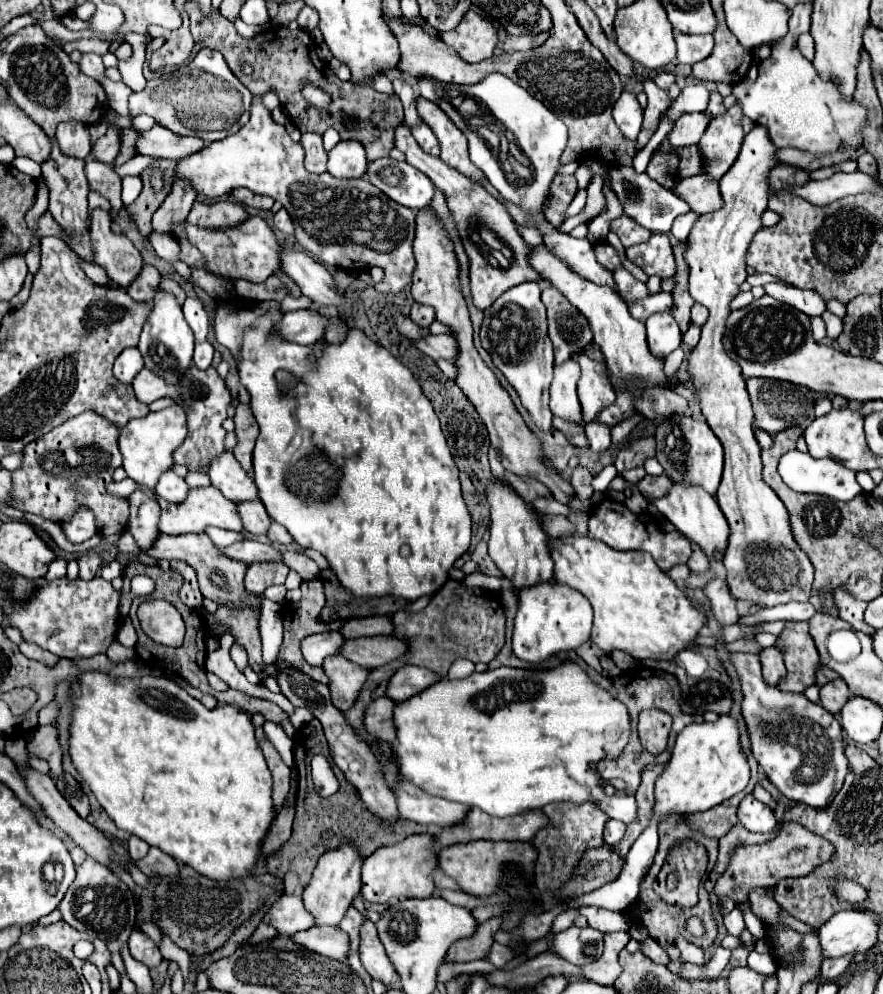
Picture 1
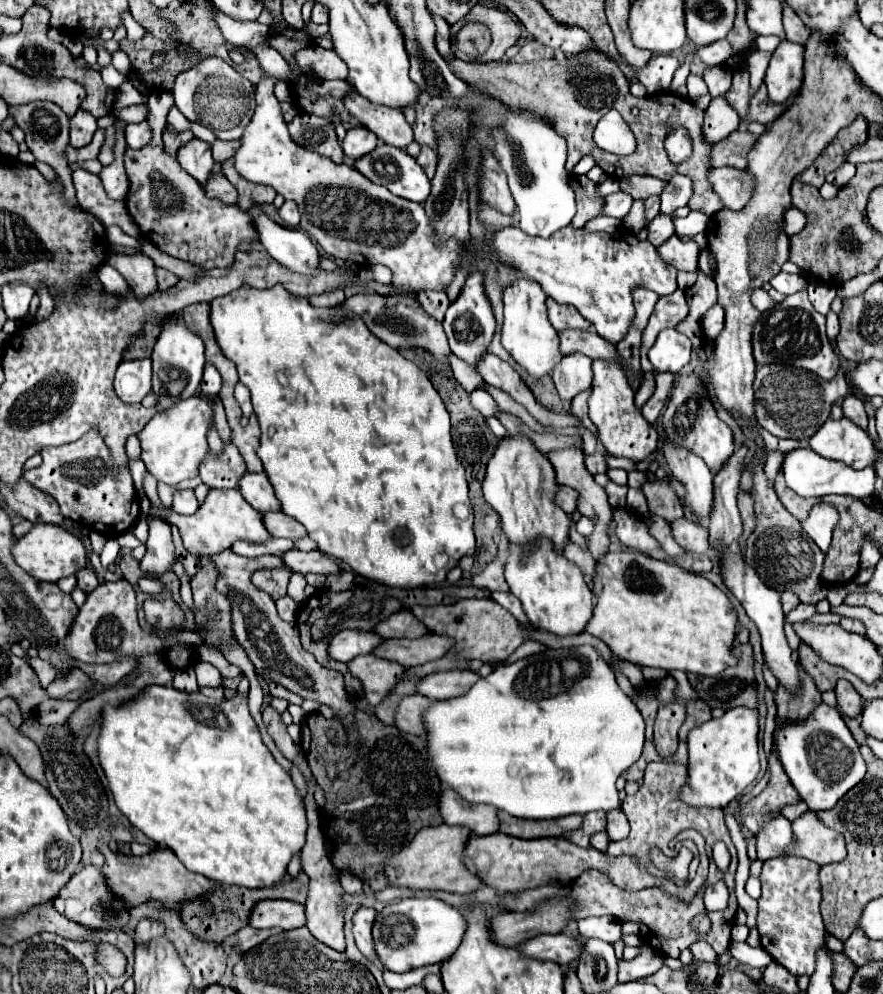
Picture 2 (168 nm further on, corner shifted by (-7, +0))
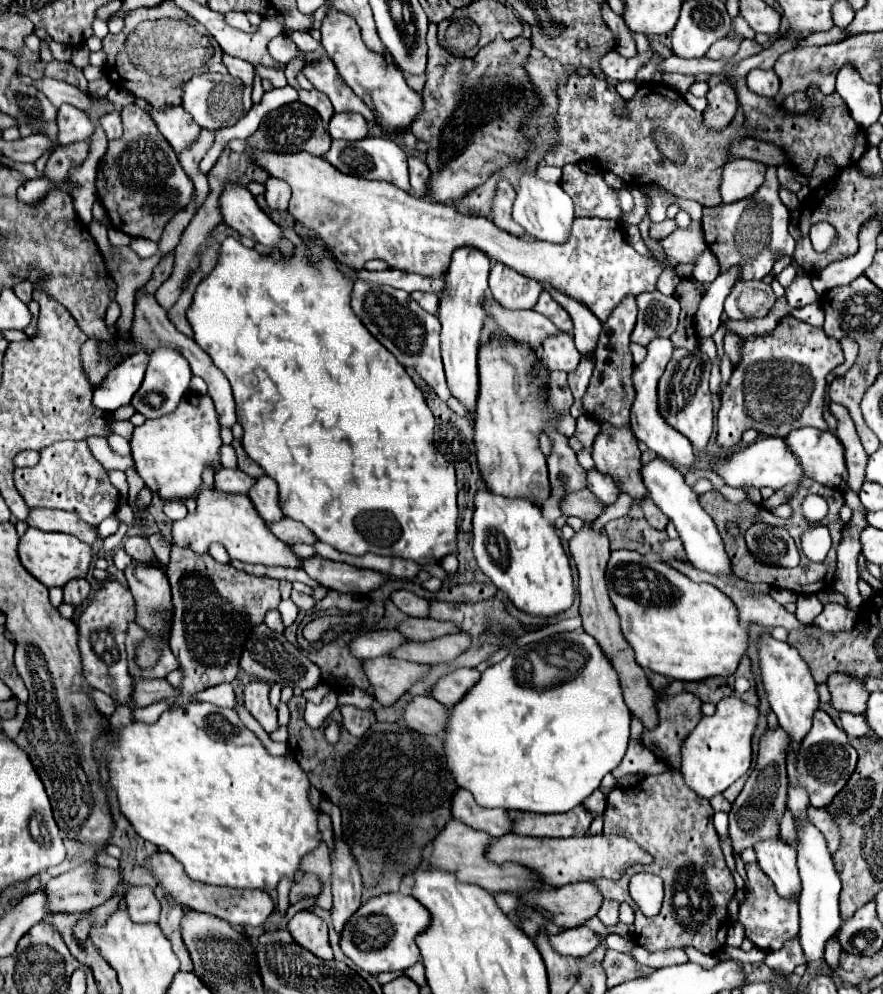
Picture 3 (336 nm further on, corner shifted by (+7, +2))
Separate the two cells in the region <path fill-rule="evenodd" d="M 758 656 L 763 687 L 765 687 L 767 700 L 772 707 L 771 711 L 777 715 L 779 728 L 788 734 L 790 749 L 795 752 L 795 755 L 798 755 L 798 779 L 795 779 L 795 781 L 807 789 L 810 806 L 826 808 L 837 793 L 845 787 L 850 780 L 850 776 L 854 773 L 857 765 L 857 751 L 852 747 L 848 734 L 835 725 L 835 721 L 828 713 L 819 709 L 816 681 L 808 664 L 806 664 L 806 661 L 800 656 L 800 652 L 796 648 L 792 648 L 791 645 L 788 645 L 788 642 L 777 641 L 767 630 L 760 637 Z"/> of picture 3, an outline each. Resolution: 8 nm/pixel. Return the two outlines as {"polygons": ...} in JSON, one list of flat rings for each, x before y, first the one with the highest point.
{"polygons":[[[768,630,760,637,758,656,763,687,772,707,771,711,777,715,779,728,788,734,790,749,796,752,804,737,810,732,814,712,819,709,816,681,800,652,788,645,788,642,774,639]],[[820,709,814,712,810,732,804,737,795,755,798,755,798,779,795,781,807,789,810,806,817,808,830,805,848,783,857,765,857,751,852,747,848,734,835,725,828,713]]]}

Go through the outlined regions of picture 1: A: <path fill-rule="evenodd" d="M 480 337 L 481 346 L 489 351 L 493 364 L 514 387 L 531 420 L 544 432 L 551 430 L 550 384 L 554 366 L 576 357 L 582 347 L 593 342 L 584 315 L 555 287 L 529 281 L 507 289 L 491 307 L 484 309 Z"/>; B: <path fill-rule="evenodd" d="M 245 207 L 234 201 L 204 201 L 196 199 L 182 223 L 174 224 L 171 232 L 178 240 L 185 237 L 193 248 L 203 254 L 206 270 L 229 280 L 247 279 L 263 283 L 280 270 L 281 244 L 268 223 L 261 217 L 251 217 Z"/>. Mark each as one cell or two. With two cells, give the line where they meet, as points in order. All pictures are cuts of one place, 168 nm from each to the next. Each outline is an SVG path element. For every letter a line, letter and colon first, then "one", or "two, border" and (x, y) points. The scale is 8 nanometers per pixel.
A: two, border (543, 286), (540, 298), (545, 308), (547, 336), (553, 348), (554, 365)
B: two, border (249, 216), (236, 225), (215, 229), (205, 228), (186, 221)

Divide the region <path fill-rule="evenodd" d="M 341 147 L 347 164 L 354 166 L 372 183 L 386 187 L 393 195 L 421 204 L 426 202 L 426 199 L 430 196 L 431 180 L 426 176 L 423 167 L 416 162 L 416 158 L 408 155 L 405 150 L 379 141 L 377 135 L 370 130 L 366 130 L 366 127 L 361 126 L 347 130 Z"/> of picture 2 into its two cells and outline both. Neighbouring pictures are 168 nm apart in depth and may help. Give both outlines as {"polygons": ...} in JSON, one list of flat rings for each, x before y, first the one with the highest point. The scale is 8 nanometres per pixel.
{"polygons":[[[364,126,347,130,341,143,347,164,353,166,357,159,361,159,363,155,374,151,379,142,377,135,366,130]],[[380,141,374,151,363,155,361,159,357,159,353,166,372,183,386,187,390,193,397,197,423,204,430,196,432,184,423,167,416,162,415,157,408,155,405,150,398,149,398,147]]]}

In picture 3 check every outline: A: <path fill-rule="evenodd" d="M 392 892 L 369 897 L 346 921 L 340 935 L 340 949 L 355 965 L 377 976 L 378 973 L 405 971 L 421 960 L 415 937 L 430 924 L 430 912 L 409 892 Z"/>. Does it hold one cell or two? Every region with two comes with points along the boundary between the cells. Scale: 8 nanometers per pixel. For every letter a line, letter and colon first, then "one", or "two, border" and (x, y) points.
A: one

